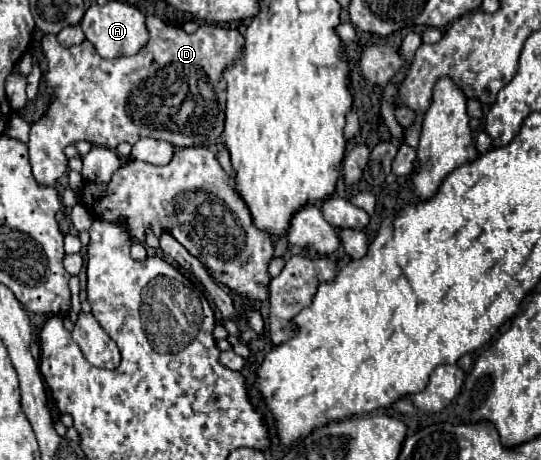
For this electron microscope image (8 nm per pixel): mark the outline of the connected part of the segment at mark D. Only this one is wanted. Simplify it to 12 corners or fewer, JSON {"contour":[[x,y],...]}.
{"contour":[[156,16],[136,56],[42,36],[56,100],[30,128],[38,184],[76,140],[178,148],[224,132],[238,30]]}

